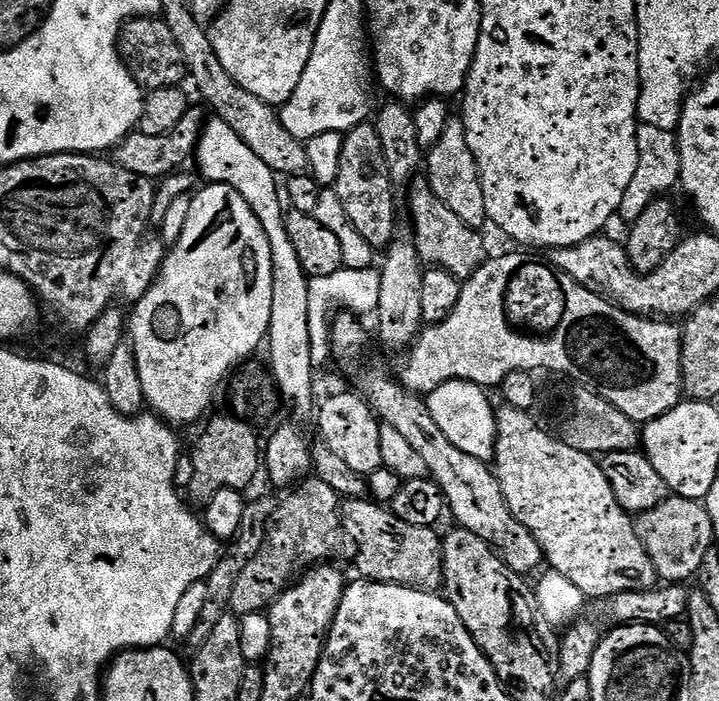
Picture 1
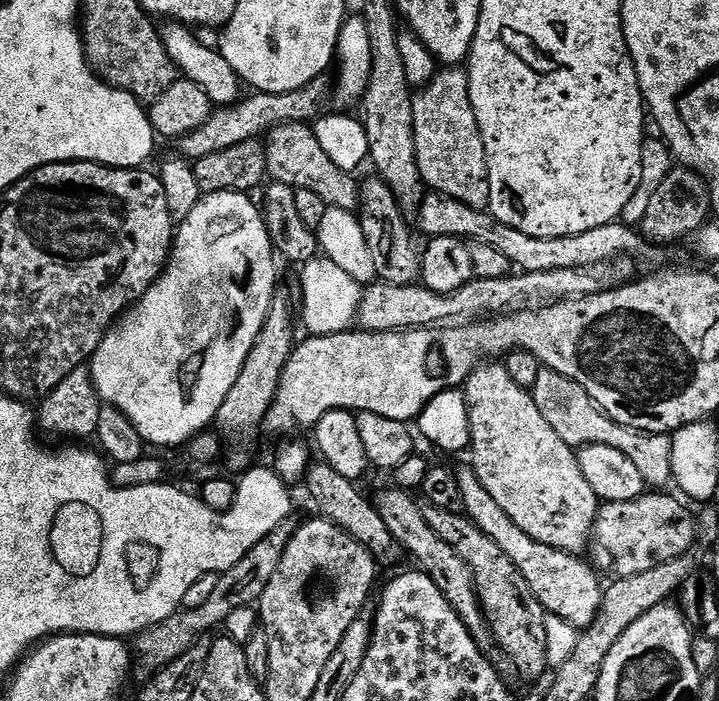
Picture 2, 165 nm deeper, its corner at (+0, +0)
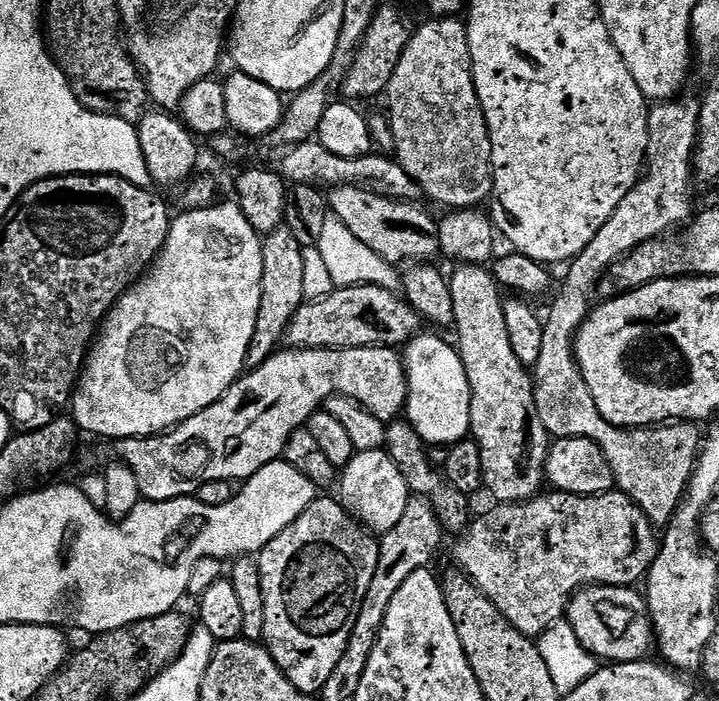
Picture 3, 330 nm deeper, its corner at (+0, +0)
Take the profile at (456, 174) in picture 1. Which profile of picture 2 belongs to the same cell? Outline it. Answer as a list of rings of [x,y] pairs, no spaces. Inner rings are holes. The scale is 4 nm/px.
[[[458,66],[440,71],[425,88],[419,89],[412,97],[414,110],[414,150],[418,158],[420,177],[431,191],[449,196],[458,202],[466,202],[474,210],[485,210],[490,202],[488,181],[488,159],[482,134],[478,130],[478,118],[474,118],[474,106],[470,102],[468,73]]]

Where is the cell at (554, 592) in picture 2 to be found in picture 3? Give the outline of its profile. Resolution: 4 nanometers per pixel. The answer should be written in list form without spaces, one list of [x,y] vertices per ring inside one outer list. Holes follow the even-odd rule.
[[[602,584],[599,586],[584,586],[568,601],[566,619],[569,626],[574,630],[578,642],[597,661],[621,664],[631,660],[643,660],[649,655],[648,647],[654,644],[652,630],[652,618],[648,614],[648,606],[643,595],[636,593],[637,589],[632,586],[617,586],[615,584]]]

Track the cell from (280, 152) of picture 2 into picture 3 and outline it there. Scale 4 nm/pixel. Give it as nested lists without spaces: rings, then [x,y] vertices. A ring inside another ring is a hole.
[[[338,186],[327,193],[326,199],[329,213],[339,218],[342,226],[346,226],[358,242],[370,246],[370,250],[387,264],[400,266],[405,262],[428,262],[433,259],[432,255],[437,255],[437,221],[432,221],[431,214],[423,212],[419,203],[382,198],[358,186]]]

